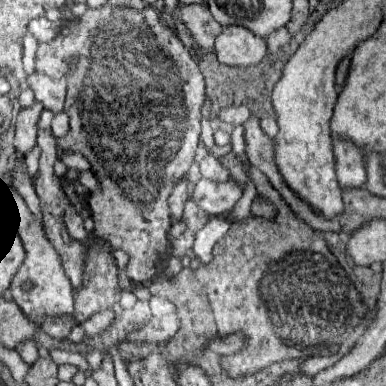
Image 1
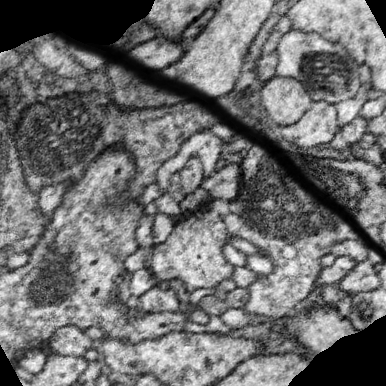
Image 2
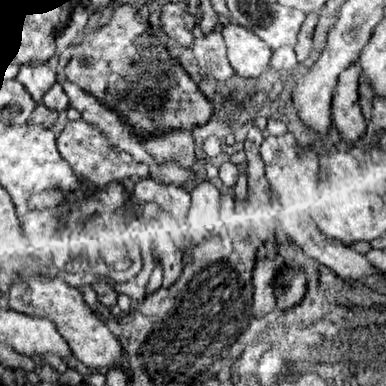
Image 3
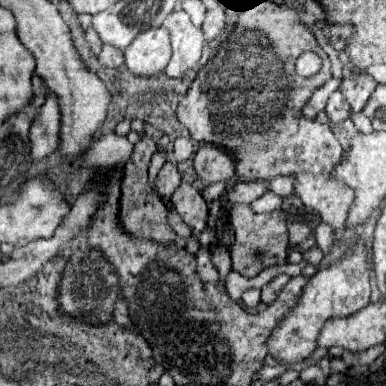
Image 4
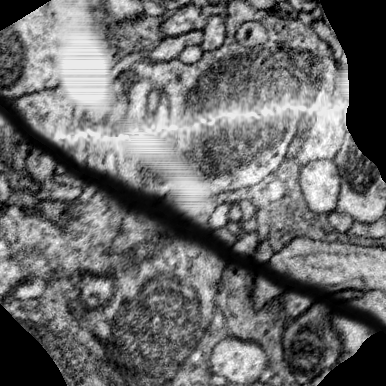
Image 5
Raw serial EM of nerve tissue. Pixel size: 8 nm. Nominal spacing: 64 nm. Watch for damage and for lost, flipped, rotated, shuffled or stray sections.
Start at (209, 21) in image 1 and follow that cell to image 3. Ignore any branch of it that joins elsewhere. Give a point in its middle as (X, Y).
(210, 54)

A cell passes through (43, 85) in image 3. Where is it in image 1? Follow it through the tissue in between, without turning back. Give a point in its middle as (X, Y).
(25, 128)

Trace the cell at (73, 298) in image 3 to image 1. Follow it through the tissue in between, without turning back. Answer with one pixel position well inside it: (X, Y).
(48, 302)

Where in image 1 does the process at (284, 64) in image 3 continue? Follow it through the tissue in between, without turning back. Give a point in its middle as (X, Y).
(279, 38)

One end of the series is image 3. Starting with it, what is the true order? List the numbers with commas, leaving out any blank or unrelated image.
3, 4, 2, 5, 1

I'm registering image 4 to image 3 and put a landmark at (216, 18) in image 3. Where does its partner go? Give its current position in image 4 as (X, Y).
(178, 21)

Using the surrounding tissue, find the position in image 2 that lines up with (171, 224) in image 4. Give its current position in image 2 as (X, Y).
(168, 170)

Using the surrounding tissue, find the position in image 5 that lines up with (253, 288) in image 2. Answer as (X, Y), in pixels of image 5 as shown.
(126, 110)

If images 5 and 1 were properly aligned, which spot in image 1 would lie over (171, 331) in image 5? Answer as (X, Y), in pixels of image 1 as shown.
(312, 282)

